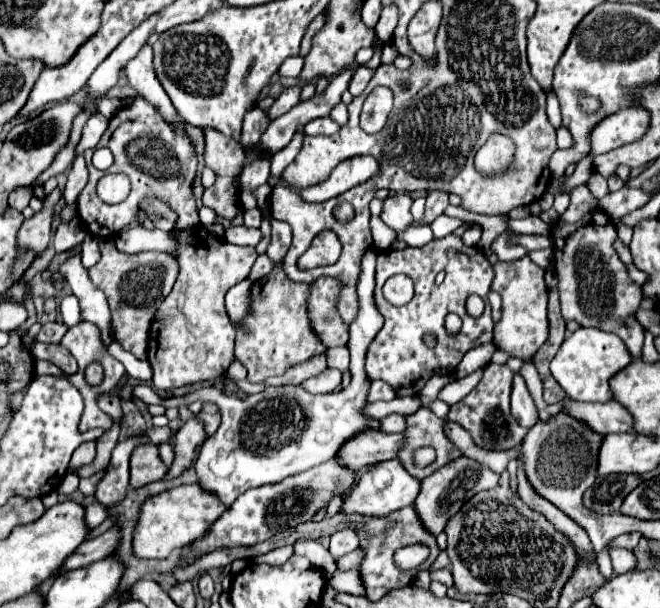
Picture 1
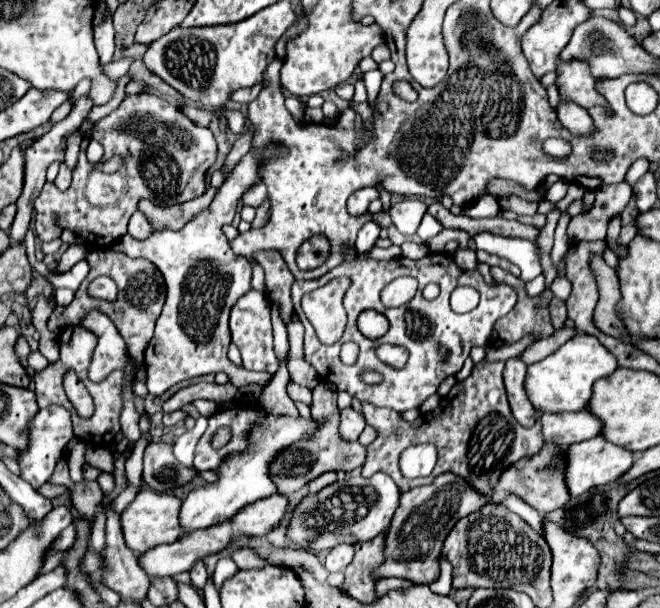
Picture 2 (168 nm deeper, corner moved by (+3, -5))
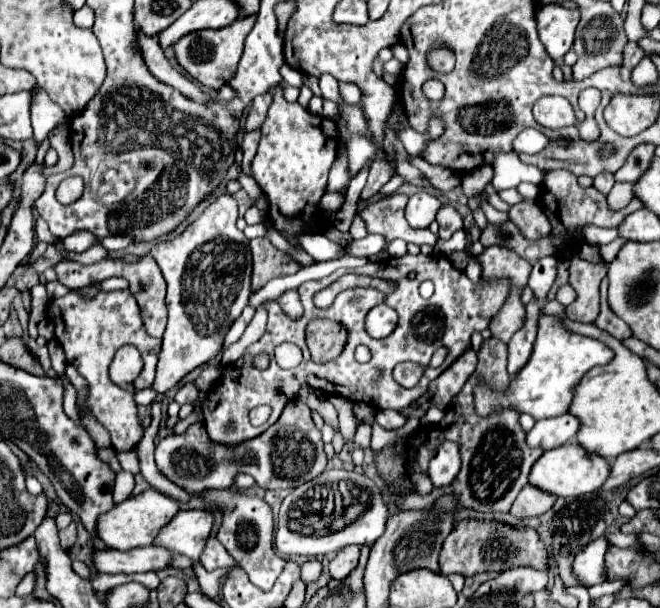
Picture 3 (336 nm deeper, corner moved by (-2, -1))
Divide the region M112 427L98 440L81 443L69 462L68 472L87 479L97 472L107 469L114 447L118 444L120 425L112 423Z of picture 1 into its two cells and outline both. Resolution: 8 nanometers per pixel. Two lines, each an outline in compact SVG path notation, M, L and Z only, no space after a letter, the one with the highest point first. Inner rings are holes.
M112 423L112 427L96 440L96 457L93 462L75 469L68 469L69 473L76 474L80 479L87 479L97 472L107 469L114 447L118 444L120 425Z
M87 441L81 443L77 449L74 450L74 454L69 462L69 468L75 469L92 463L96 457L96 453L96 442Z

